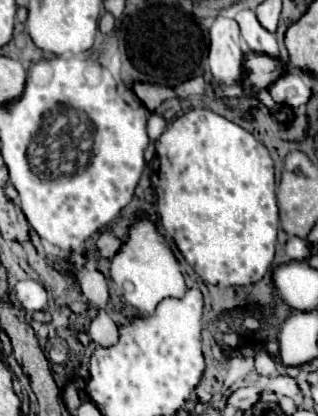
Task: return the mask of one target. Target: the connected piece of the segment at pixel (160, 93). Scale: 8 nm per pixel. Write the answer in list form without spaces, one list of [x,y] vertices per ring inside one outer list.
[[[134,84],[136,96],[142,100],[142,104],[152,112],[160,106],[160,102],[168,100],[168,90],[162,86],[150,86],[150,84]]]

